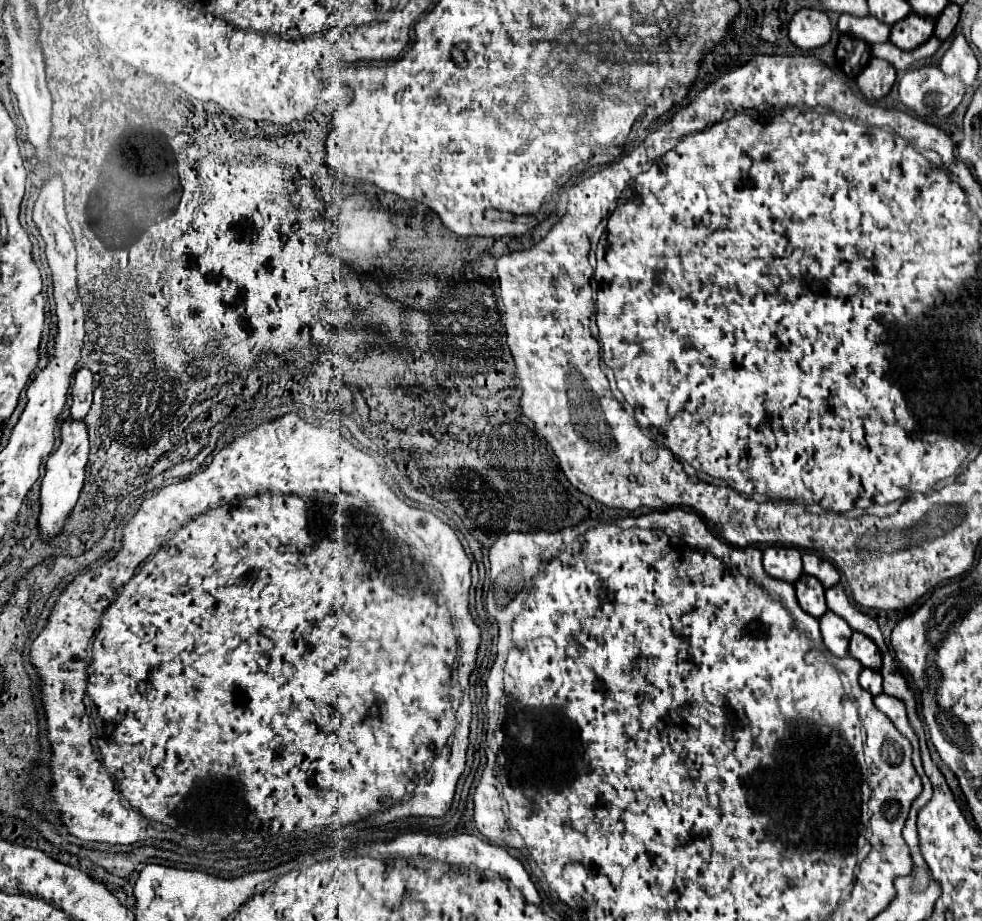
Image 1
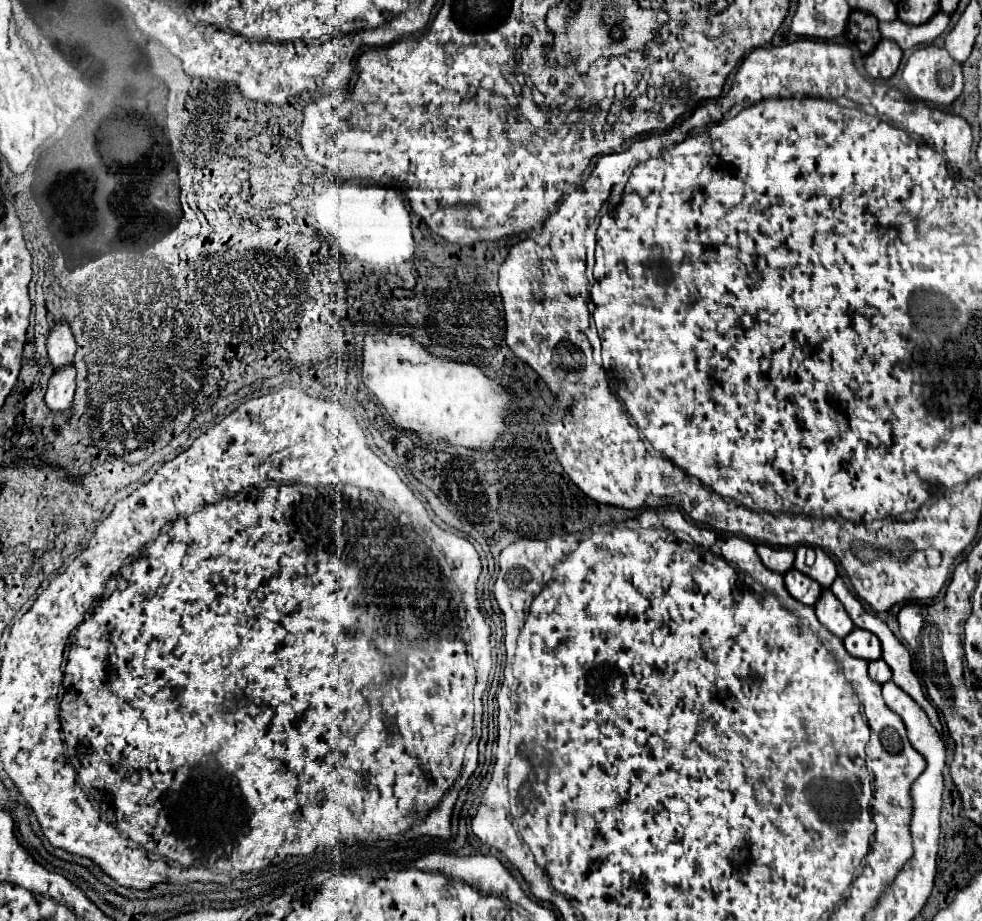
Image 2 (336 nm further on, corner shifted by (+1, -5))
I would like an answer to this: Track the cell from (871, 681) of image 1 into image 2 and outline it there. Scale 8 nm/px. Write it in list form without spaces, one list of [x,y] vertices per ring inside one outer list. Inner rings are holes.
[[[874,660],[868,664],[868,672],[870,672],[870,678],[876,680],[878,684],[884,684],[892,678],[892,672],[888,668],[888,664],[884,660]]]

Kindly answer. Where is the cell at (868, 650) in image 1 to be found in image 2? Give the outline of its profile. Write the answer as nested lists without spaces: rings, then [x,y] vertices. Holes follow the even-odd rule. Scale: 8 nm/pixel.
[[[854,628],[846,638],[844,638],[844,646],[848,650],[848,654],[862,658],[862,660],[880,660],[882,656],[882,648],[880,648],[880,640],[876,640],[876,636],[872,636],[872,632],[868,630],[860,630]]]

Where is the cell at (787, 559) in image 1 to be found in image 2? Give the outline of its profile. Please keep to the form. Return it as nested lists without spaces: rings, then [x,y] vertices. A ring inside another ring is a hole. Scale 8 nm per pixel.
[[[760,544],[758,556],[768,570],[778,572],[778,574],[786,574],[788,570],[792,570],[792,564],[794,564],[794,550],[788,550],[788,548],[776,550],[776,548],[768,548]]]

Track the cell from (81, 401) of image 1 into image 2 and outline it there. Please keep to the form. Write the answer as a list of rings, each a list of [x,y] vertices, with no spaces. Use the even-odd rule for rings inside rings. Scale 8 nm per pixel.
[[[58,322],[56,328],[48,334],[48,358],[56,370],[62,370],[70,364],[74,364],[76,354],[76,342],[72,336],[72,330],[66,322]]]

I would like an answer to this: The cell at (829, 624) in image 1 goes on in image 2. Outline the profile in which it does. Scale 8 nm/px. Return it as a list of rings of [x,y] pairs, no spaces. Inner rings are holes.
[[[824,590],[824,596],[818,600],[814,610],[820,624],[826,626],[834,636],[846,638],[854,630],[850,616],[844,612],[844,606],[836,600],[836,596],[832,596],[830,590]]]

